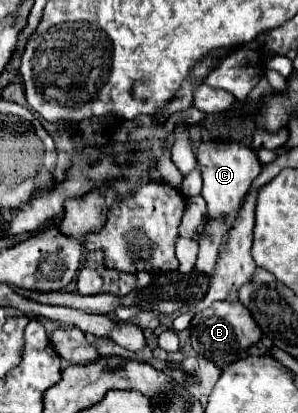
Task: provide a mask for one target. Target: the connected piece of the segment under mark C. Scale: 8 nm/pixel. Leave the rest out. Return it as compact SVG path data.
M202 127L202 137L204 141L198 145L196 159L202 169L202 179L204 179L202 197L208 203L208 219L214 221L220 217L236 215L244 205L252 181L262 171L262 165L250 147L244 147L240 143L218 143L208 135L206 127Z

